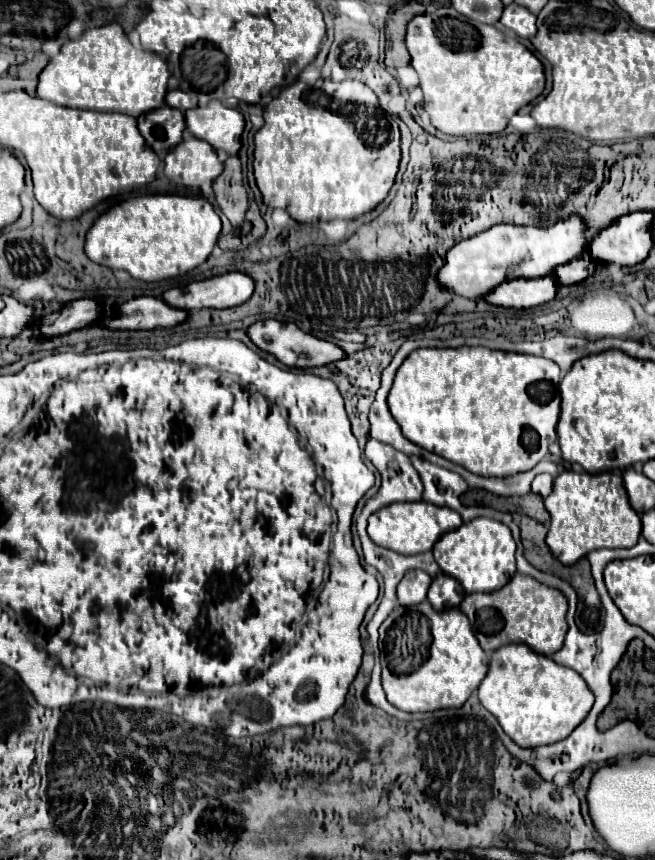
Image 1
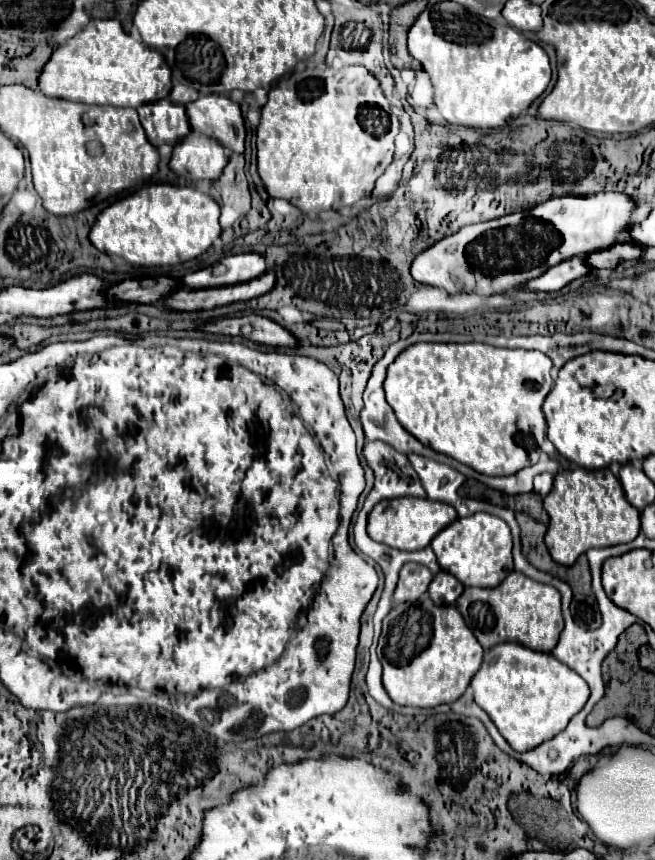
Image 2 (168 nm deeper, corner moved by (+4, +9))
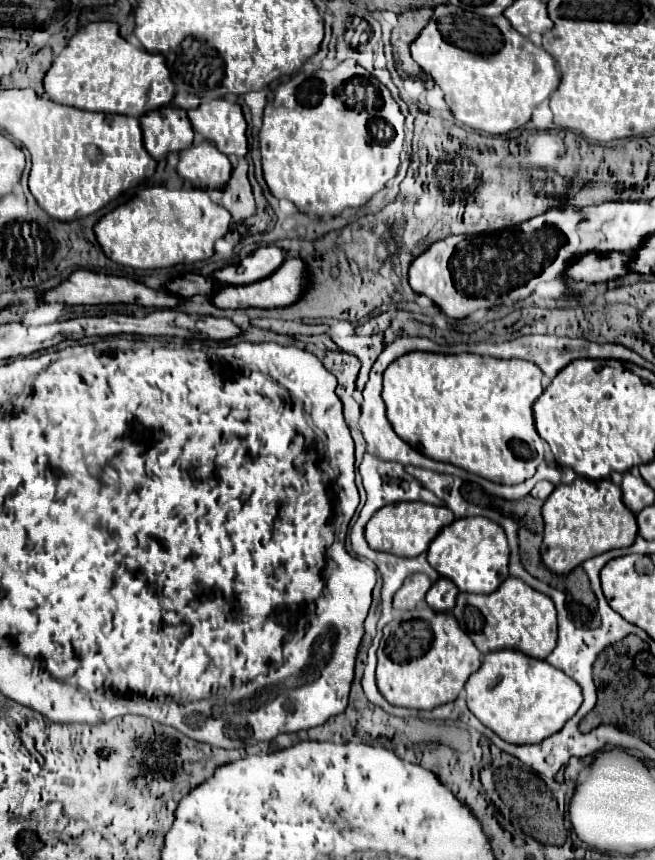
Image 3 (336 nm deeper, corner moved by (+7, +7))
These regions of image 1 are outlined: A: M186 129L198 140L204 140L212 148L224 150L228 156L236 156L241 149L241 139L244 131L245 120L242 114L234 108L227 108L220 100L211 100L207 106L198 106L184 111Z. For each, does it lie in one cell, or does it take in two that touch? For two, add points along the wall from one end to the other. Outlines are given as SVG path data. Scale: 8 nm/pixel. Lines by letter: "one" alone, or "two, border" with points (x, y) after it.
A: one

